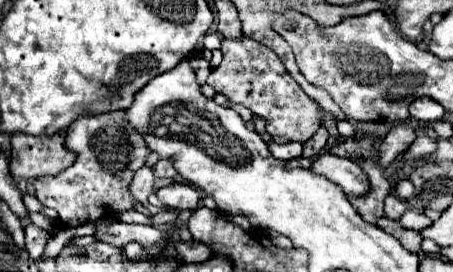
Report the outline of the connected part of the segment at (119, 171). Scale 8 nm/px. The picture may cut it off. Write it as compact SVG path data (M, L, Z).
M124 111L80 117L68 129L66 147L78 155L76 163L54 177L40 177L34 181L38 201L46 207L58 209L62 225L76 227L84 223L84 219L96 221L110 213L116 215L134 207L136 201L130 195L128 185L134 173L146 163L150 149L146 147L142 135L124 119Z

